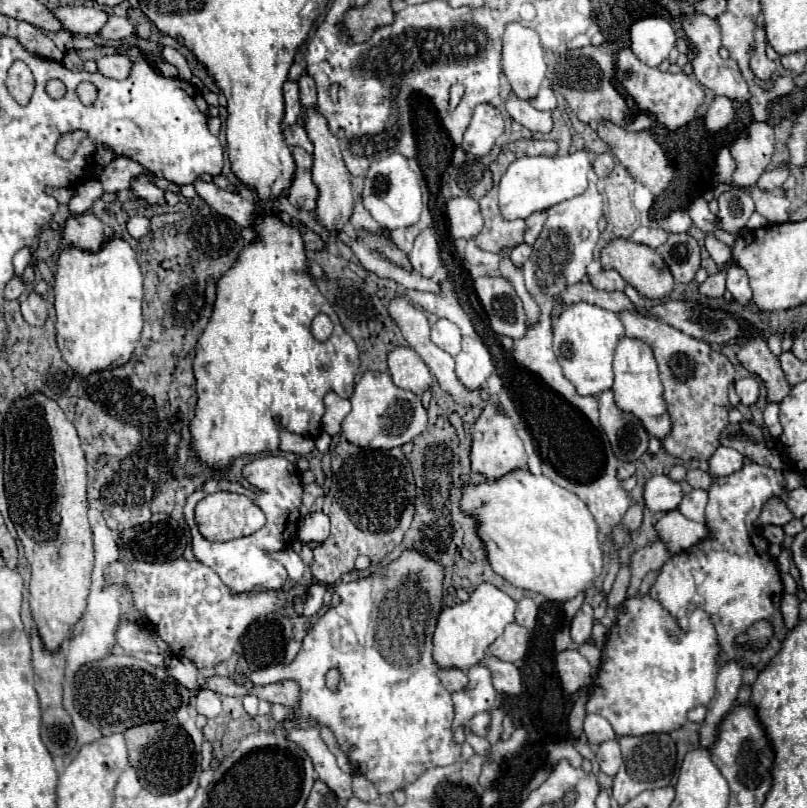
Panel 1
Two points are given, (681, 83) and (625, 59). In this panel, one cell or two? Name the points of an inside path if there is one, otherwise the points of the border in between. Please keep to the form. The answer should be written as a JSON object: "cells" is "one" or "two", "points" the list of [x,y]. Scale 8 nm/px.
{"cells":"one","points":[[674,81],[636,64]]}

